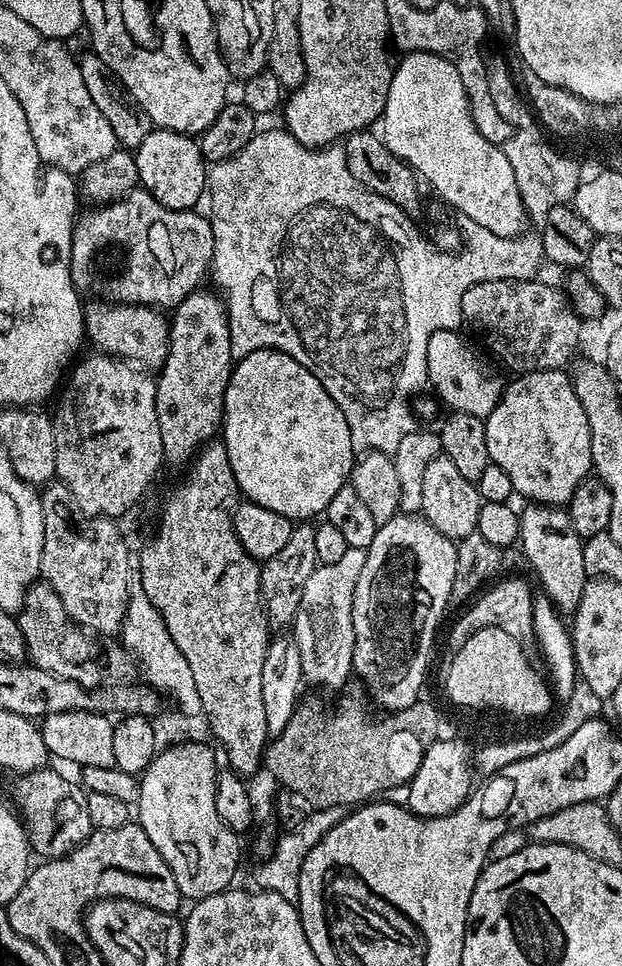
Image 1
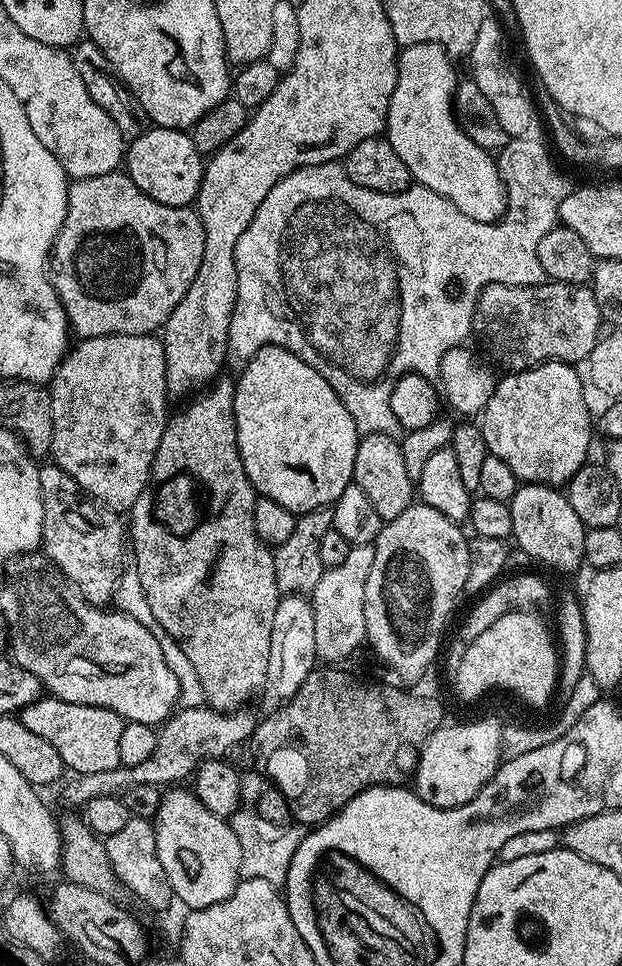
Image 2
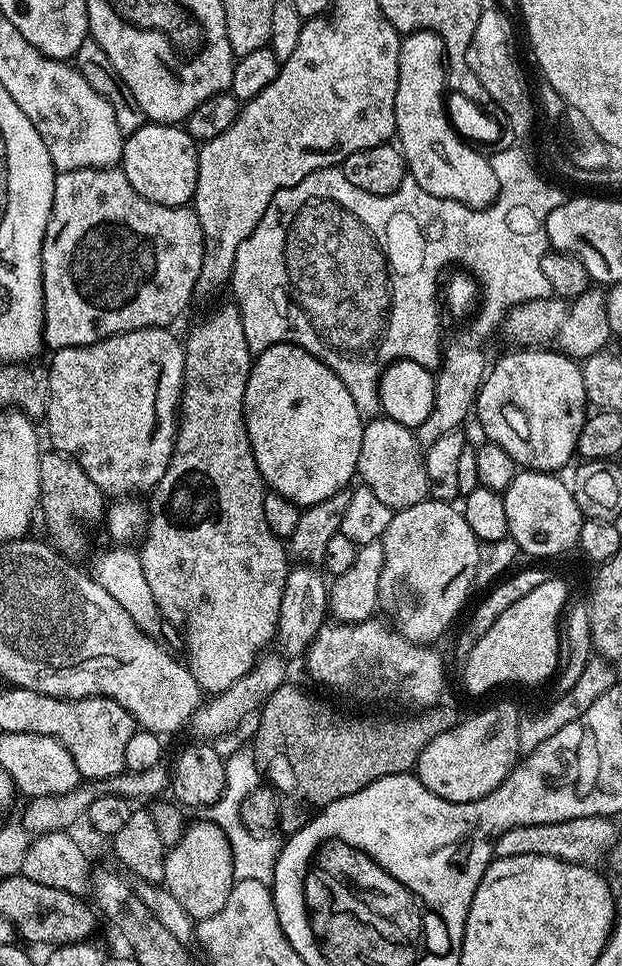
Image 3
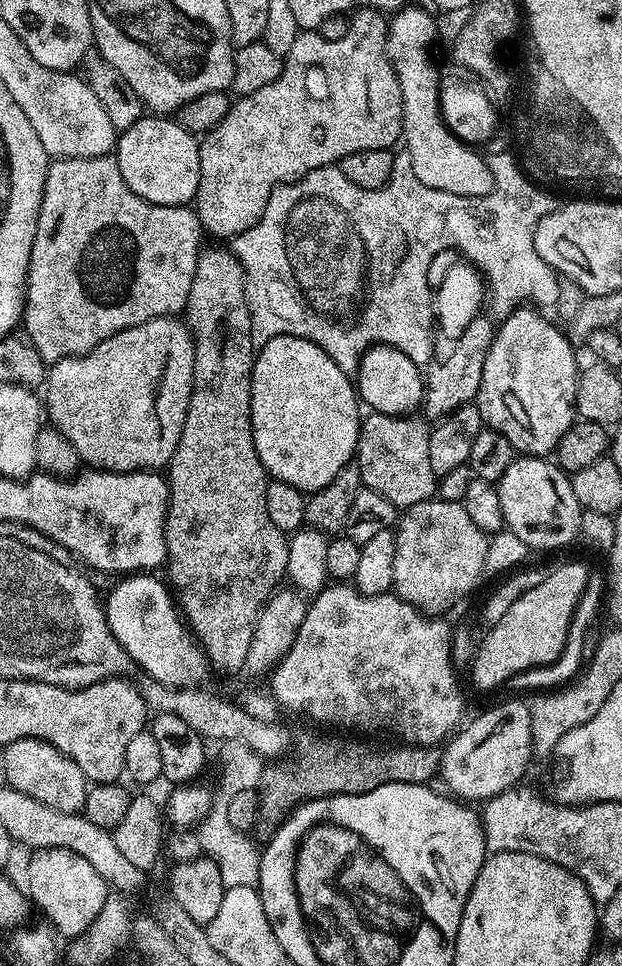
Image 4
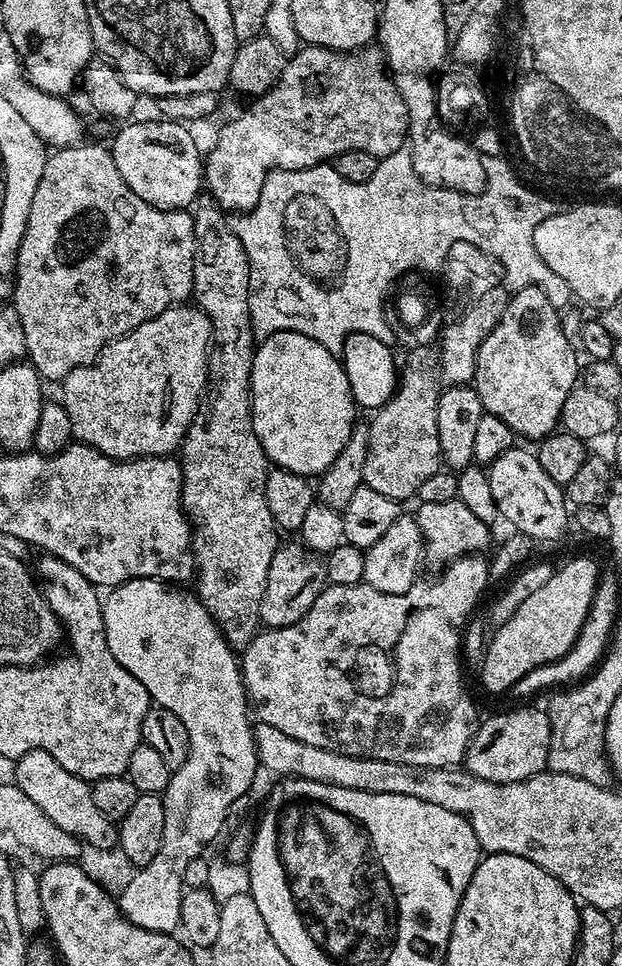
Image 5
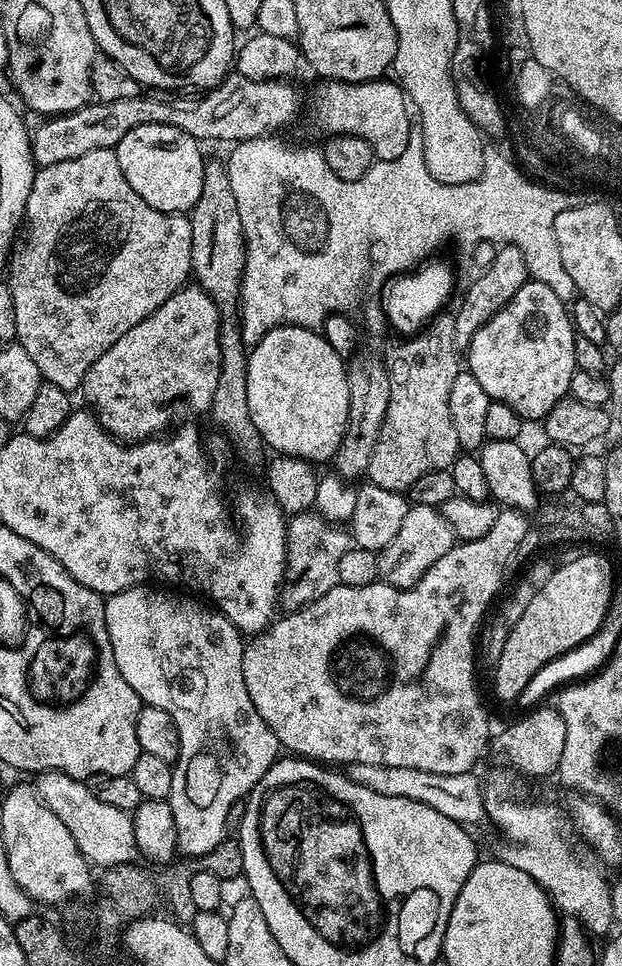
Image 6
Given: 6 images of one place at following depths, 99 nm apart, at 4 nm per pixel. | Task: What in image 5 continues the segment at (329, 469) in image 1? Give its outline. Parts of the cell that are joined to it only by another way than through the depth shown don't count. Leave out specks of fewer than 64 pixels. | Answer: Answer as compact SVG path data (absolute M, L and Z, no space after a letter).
M275 332L259 341L252 357L252 425L269 461L277 468L309 478L319 477L338 458L358 423L358 407L337 353L297 332Z

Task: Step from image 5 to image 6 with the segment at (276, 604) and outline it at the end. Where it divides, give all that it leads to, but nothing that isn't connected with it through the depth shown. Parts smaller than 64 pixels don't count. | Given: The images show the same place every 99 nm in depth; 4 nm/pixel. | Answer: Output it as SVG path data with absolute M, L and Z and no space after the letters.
M299 512L291 517L288 520L288 557L279 607L284 610L304 608L336 587L340 583L338 561L350 547L353 547L351 535L341 525L325 520L319 512Z

